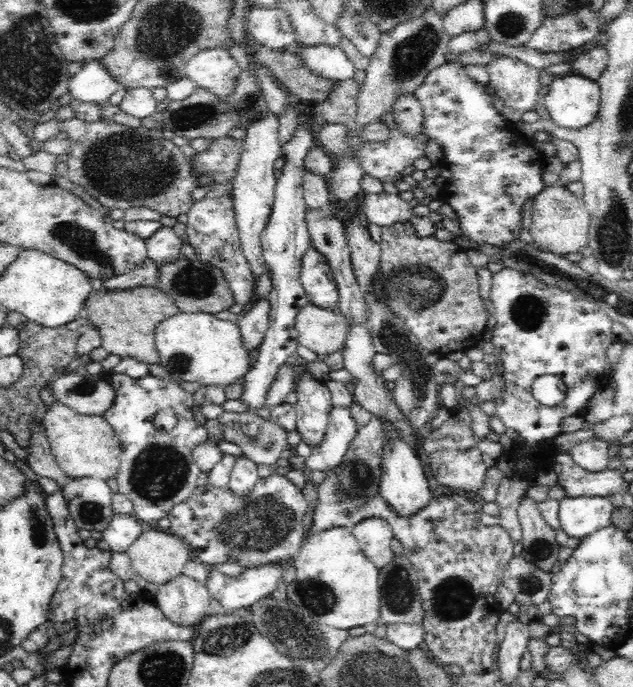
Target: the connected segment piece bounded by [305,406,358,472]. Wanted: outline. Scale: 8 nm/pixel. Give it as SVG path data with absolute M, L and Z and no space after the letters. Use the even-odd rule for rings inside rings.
M333 406L324 440L311 449L311 455L305 460L310 472L314 470L328 472L342 463L356 432L358 425L350 412L350 407Z

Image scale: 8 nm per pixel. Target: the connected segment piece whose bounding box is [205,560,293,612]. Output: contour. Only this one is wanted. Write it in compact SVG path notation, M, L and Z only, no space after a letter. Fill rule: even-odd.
M293 560L290 563L280 562L279 564L274 562L274 564L254 566L254 568L247 568L246 572L238 577L225 576L216 568L216 565L212 565L209 566L210 572L208 579L205 581L205 586L208 588L211 599L217 600L229 612L240 608L250 608L276 590L287 565L292 564L292 562Z

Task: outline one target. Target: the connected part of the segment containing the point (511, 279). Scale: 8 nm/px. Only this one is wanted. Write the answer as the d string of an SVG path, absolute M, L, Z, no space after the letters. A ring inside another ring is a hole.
M504 267L492 274L491 282L489 299L495 308L494 316L497 320L492 329L491 342L495 346L493 354L503 370L501 377L504 381L501 395L494 400L495 414L500 417L506 428L514 428L522 440L540 442L546 438L556 438L562 433L562 418L584 415L592 396L606 385L606 351L617 338L612 332L613 320L592 301L577 297L574 293L554 285L547 285L530 272L521 273L516 269ZM542 375L558 376L564 381L567 391L565 399L560 404L544 406L533 398L532 384Z

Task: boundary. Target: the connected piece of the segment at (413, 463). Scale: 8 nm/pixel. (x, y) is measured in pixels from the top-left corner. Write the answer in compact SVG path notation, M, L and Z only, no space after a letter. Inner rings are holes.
M383 416L383 429L389 432L389 437L383 446L379 494L384 497L384 501L394 509L394 512L402 517L409 517L428 504L433 496L430 493L430 485L428 485L430 482L422 471L420 458L408 443L396 435L394 426L387 416Z

